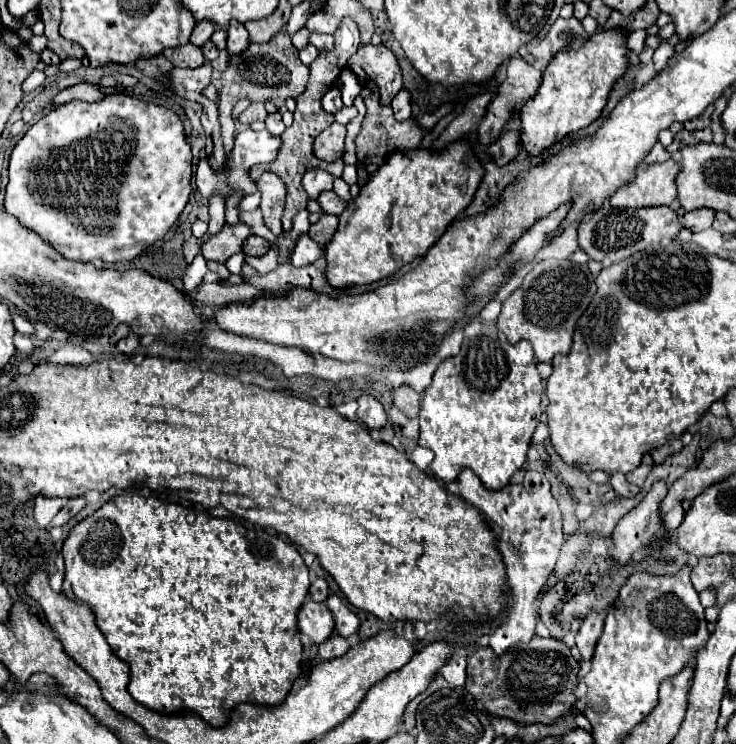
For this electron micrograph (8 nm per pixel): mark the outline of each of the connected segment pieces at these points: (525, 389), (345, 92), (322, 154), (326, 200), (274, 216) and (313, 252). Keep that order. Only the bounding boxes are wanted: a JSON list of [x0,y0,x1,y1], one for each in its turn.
[[418,338,542,490],[340,69,363,106],[314,122,346,162],[318,192,348,216],[256,172,286,236],[288,232,324,268]]

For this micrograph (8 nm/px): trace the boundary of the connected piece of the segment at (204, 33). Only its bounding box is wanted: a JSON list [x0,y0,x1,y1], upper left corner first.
[190,20,216,46]

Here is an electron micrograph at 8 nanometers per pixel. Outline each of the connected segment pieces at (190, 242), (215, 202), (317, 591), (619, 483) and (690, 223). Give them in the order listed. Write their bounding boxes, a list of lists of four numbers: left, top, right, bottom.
[[184,238,202,262],[208,196,226,236],[308,578,328,602],[610,472,640,498],[678,208,716,232]]

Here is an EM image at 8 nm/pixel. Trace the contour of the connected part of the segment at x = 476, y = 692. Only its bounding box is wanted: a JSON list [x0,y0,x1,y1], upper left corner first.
[466,636,580,724]

